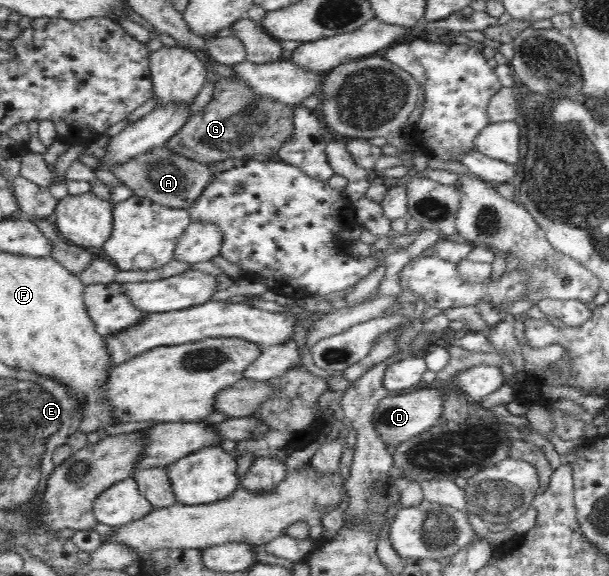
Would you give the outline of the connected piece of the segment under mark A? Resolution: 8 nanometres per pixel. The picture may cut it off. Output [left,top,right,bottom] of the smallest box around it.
[99,146,211,209]

